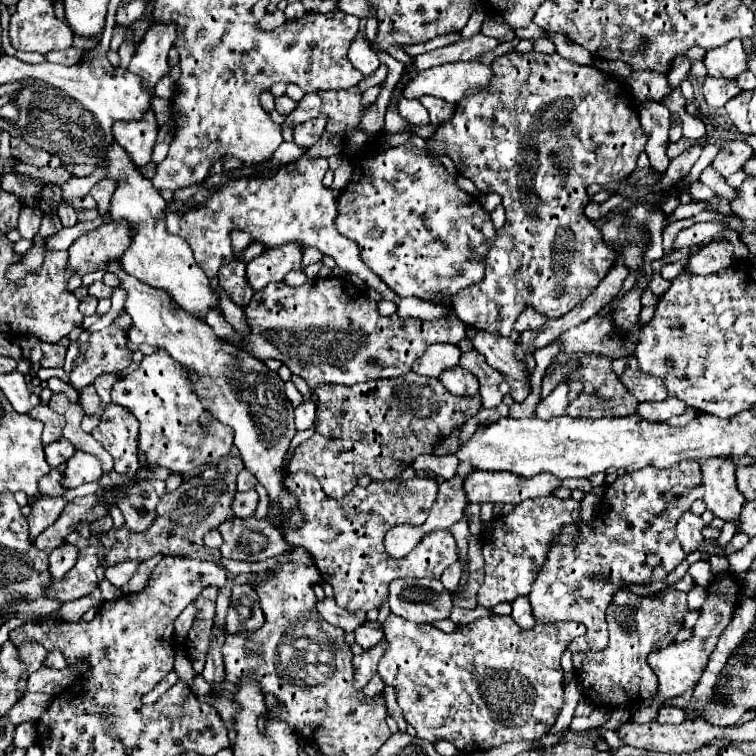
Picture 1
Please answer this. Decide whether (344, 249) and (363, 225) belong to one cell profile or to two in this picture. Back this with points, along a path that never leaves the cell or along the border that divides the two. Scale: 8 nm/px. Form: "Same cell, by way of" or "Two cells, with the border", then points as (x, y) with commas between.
Two cells, with the border (337, 199), (335, 223), (338, 232), (354, 241), (355, 245), (358, 245), (362, 262), (365, 262), (366, 266), (369, 266), (370, 270), (386, 285)

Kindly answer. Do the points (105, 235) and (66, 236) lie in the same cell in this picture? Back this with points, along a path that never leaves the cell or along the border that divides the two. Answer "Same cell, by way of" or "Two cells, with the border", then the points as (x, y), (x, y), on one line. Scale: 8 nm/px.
Two cells, with the border (67, 251), (80, 236), (112, 220)

